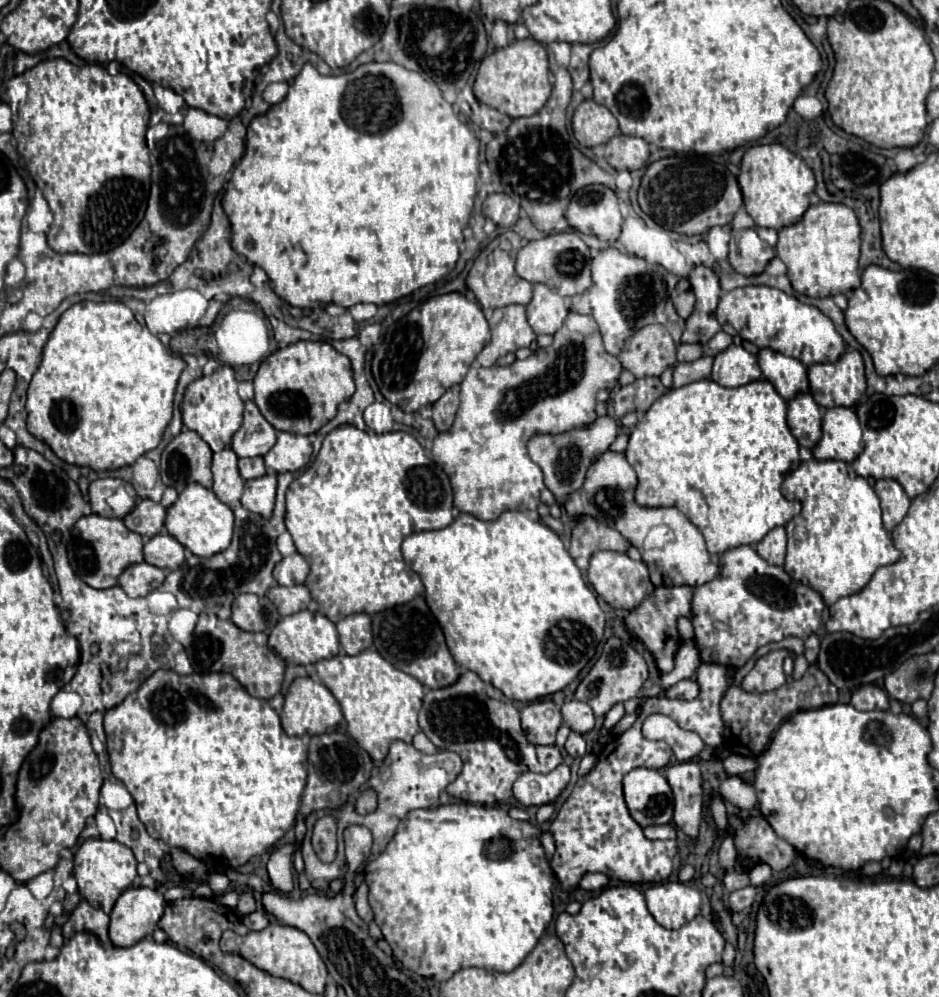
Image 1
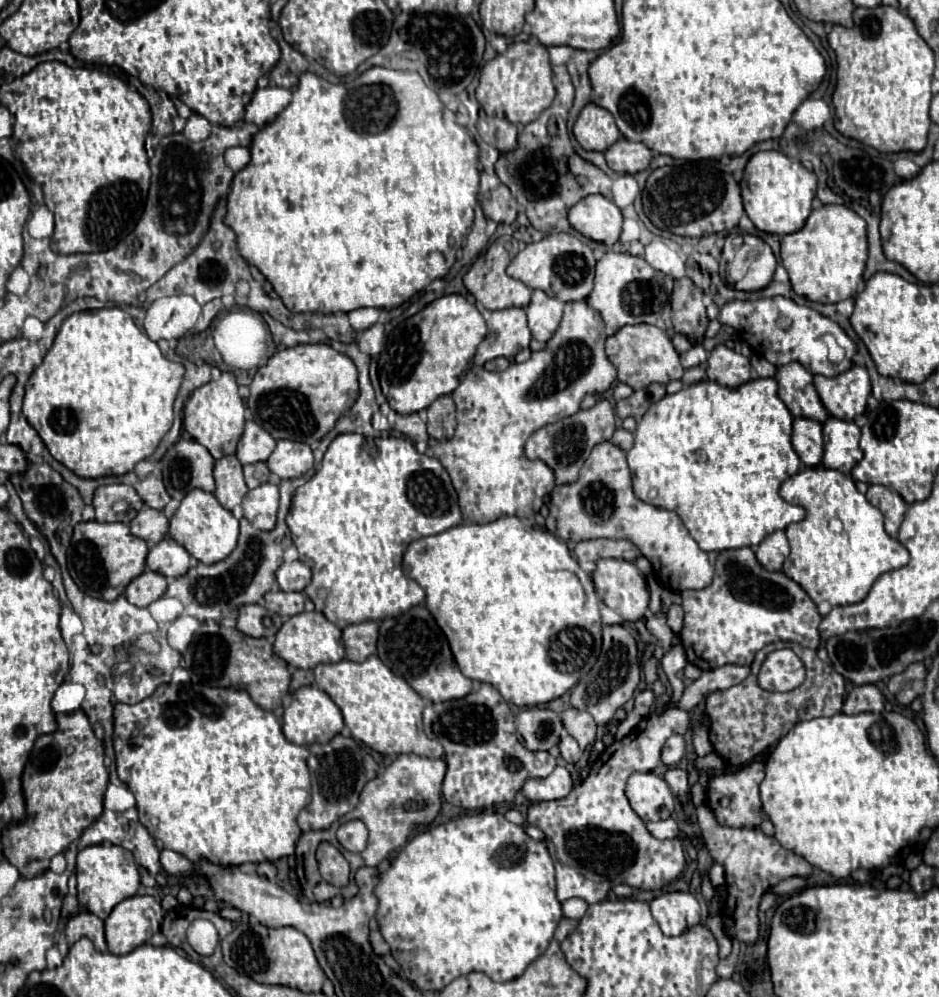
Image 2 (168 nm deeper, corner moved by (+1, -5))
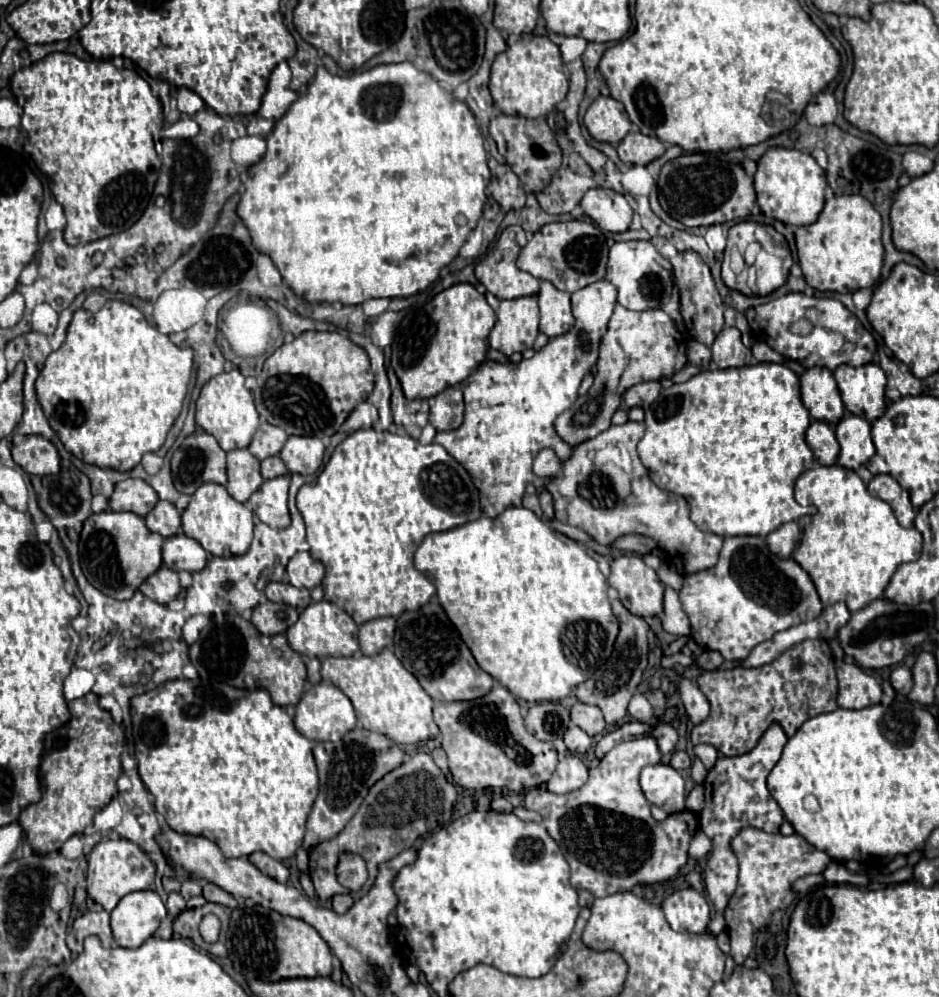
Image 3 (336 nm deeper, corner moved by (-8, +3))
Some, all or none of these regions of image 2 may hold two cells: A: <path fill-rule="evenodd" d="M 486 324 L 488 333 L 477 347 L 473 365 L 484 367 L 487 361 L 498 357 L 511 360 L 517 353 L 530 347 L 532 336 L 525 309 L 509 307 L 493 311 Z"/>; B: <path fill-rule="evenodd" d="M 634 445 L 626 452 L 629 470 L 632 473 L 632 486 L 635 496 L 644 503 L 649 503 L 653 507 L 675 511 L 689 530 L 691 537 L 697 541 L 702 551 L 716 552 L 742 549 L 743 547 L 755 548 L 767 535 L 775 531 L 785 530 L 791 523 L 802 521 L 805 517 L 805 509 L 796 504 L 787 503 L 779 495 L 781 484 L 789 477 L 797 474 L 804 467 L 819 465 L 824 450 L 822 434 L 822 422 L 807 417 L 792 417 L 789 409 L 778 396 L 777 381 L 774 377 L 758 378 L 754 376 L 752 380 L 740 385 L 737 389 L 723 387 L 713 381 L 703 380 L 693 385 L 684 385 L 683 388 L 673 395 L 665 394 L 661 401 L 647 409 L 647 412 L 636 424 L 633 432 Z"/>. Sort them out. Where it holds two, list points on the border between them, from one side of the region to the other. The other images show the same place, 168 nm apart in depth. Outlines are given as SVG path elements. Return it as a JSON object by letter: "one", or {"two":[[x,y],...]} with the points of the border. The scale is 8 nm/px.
{"A":"one","B":{"two":[[794,418],[791,422],[791,446],[802,462]]}}

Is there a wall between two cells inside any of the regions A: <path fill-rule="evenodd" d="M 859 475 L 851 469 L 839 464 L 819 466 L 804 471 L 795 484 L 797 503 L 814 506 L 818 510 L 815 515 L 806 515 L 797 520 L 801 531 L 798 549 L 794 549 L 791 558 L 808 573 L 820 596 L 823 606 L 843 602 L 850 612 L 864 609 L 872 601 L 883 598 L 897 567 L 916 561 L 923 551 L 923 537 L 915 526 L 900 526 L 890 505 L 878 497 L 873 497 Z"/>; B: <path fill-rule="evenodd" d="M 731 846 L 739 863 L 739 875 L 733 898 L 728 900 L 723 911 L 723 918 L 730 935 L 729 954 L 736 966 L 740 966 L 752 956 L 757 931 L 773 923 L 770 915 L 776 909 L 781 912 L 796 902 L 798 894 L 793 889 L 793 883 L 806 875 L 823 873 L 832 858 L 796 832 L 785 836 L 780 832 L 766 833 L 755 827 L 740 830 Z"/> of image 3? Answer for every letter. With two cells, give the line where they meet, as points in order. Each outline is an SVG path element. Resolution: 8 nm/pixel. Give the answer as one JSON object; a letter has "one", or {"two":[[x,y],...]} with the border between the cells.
{"A":"one","B":"one"}

